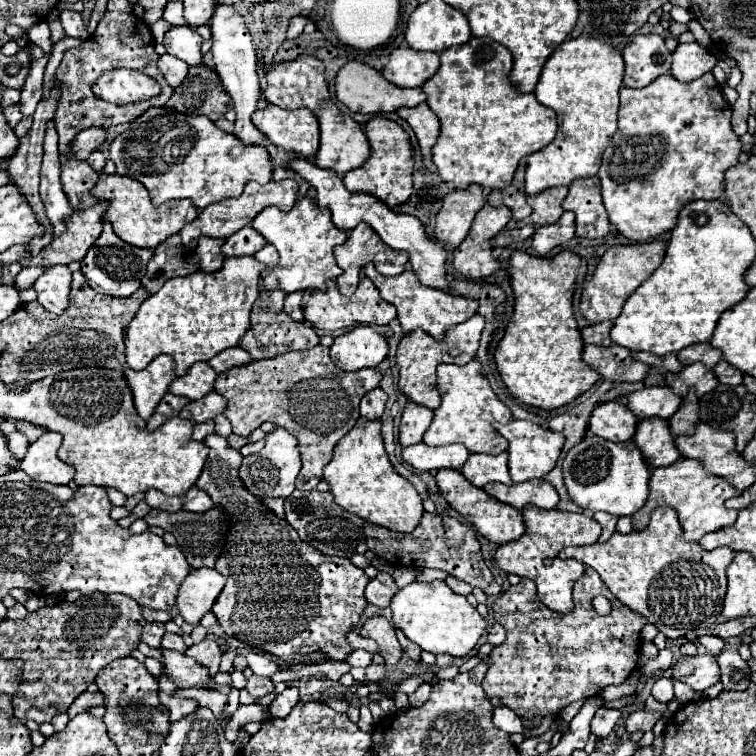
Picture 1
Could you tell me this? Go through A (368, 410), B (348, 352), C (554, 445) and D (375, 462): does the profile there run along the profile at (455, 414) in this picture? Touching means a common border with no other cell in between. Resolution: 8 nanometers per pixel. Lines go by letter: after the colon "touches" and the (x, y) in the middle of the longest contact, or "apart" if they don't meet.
A: apart
B: apart
C: touches (500, 433)
D: apart

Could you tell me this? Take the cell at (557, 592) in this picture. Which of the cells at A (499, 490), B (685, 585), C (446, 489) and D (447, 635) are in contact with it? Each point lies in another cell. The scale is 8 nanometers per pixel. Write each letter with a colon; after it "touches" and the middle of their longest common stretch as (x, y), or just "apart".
A: touches (538, 506)
B: touches (573, 559)
C: touches (521, 535)
D: apart

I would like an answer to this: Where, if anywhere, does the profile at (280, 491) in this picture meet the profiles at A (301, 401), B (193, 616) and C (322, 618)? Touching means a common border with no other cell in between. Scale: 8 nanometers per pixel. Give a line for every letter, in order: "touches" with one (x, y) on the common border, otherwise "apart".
A: touches (299, 450)
B: apart
C: touches (242, 481)

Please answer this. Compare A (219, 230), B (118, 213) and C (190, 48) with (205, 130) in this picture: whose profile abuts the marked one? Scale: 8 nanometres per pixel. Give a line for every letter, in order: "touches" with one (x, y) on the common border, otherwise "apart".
A: touches (240, 194)
B: touches (149, 195)
C: apart

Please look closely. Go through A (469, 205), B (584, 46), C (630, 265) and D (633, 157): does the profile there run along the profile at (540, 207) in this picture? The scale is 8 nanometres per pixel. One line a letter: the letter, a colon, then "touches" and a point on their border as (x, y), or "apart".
A: apart
B: touches (547, 189)
C: apart
D: apart

